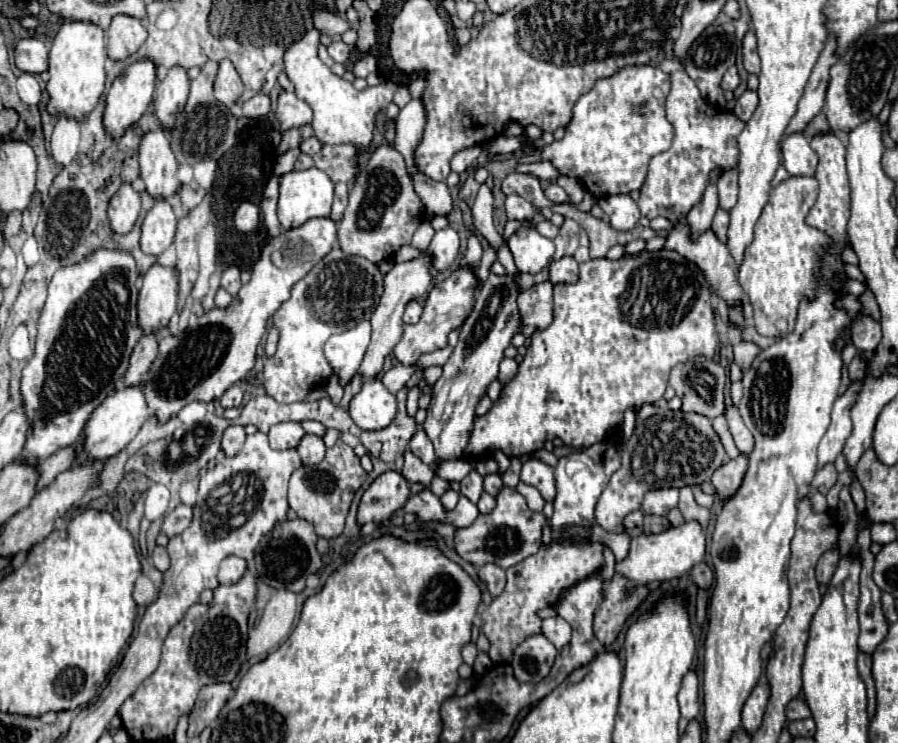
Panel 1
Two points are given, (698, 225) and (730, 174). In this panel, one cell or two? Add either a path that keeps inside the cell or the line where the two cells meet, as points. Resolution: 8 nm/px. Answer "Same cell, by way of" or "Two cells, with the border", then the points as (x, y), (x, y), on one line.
Two cells, with the border (719, 208), (717, 185), (721, 171)

